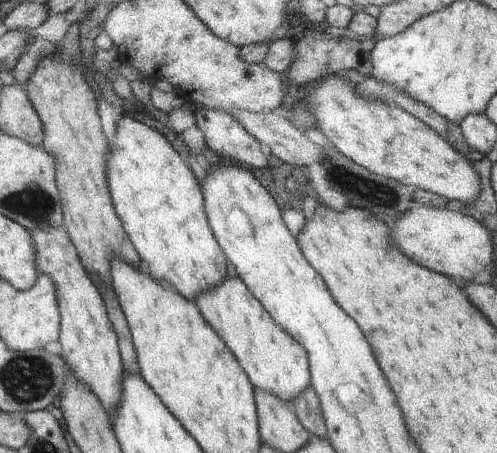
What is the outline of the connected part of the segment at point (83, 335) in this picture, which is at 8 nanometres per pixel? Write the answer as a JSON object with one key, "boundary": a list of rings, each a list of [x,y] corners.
{"boundary":[[[63,225],[30,230],[30,241],[34,244],[38,274],[49,275],[57,291],[58,307],[61,311],[61,336],[58,342],[62,346],[64,361],[71,371],[99,395],[112,419],[114,406],[120,397],[124,364],[118,347],[117,333],[105,308],[103,297],[84,269],[76,246]]]}

